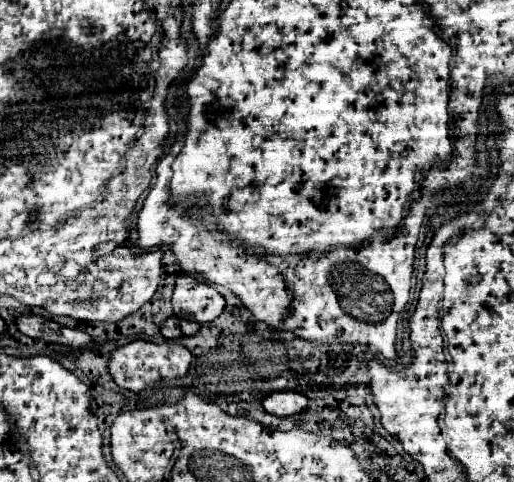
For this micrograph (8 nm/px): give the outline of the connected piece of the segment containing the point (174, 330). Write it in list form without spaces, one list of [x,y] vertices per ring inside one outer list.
[[[171,315],[171,317],[161,325],[161,335],[163,335],[165,339],[171,339],[171,341],[183,337],[183,331],[181,331],[179,323],[181,323],[181,319],[175,317],[175,315]]]

